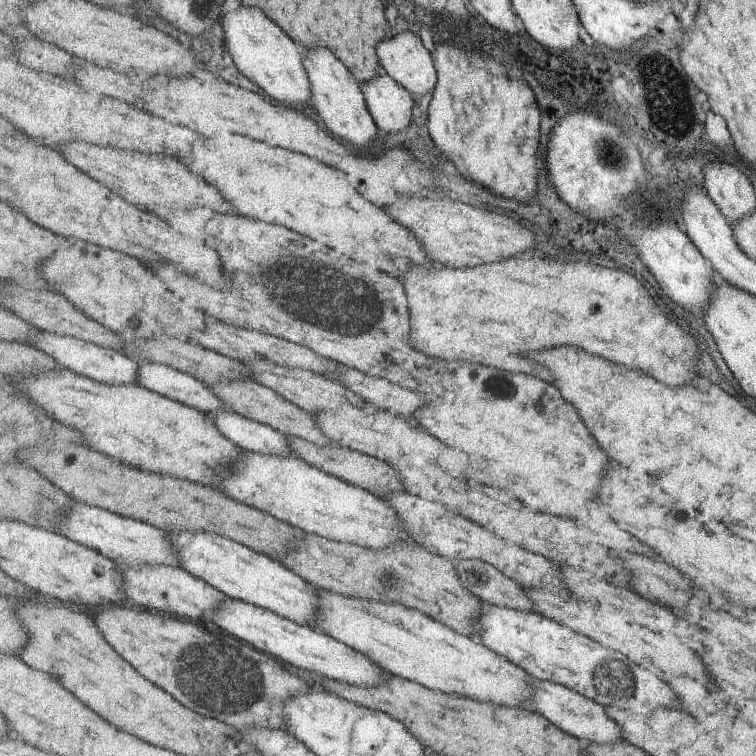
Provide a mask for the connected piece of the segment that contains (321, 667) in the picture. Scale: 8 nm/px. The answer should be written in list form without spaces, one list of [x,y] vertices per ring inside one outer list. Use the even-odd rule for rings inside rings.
[[[237,599],[227,600],[225,606],[219,612],[215,612],[210,620],[223,631],[231,632],[233,636],[239,636],[249,644],[254,644],[260,651],[270,652],[273,656],[279,657],[279,660],[315,672],[325,679],[377,688],[386,683],[389,674],[379,664],[375,664],[369,656],[347,646],[335,637],[312,627],[297,624],[253,603]]]

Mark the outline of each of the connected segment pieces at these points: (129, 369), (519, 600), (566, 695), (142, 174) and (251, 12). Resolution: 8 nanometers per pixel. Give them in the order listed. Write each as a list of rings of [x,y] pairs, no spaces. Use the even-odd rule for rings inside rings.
[[[41,331],[35,334],[29,344],[49,354],[53,360],[57,360],[61,366],[76,372],[77,374],[91,377],[93,380],[107,383],[114,386],[123,386],[123,384],[137,384],[139,380],[139,363],[135,358],[130,358],[121,350],[115,350],[109,347],[99,346],[95,343],[85,342],[71,336],[59,336],[52,332]]]
[[[463,559],[456,562],[456,565],[463,584],[484,603],[537,613],[533,610],[533,602],[525,587],[517,580],[505,576],[493,564],[479,559]]]
[[[536,679],[534,680],[534,688],[536,689],[536,696],[533,698],[535,711],[547,717],[547,720],[550,720],[565,732],[579,737],[586,743],[595,742],[605,746],[606,744],[617,744],[617,742],[624,740],[621,736],[621,728],[607,716],[603,705],[597,704],[590,698],[580,695],[579,692],[554,682]]]
[[[71,142],[71,144],[60,146],[60,150],[64,158],[67,158],[73,166],[81,168],[91,178],[109,186],[119,196],[123,196],[125,200],[129,200],[131,204],[135,204],[143,210],[155,210],[157,206],[167,206],[173,210],[191,210],[191,208],[211,206],[211,210],[217,210],[223,214],[235,212],[233,206],[221,196],[221,192],[215,186],[205,182],[199,174],[193,174],[185,164],[181,164],[179,160],[175,160],[171,156],[125,152],[125,150],[81,144],[81,142]],[[103,152],[107,156],[101,162]]]
[[[243,4],[239,12],[235,10],[225,14],[225,18],[222,18],[222,27],[227,52],[244,76],[279,102],[311,104],[310,76],[307,76],[306,64],[303,64],[303,52],[285,34],[282,26],[279,28],[269,16],[265,16],[263,10],[247,8]]]

